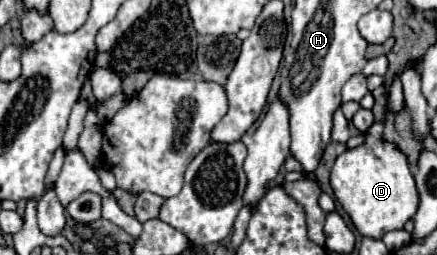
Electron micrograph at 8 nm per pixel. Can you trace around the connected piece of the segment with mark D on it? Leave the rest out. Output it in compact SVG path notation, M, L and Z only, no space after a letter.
M374 123L366 131L362 145L344 151L336 159L330 175L334 195L356 229L364 237L374 239L382 239L388 231L402 229L418 209L418 191L408 167L408 157L394 143L382 139L382 127L382 123Z

